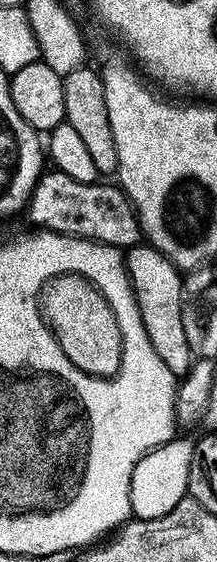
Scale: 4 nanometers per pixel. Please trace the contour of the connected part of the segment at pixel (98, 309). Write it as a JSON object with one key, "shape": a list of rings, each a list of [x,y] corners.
{"shape":[[[62,273],[58,277],[52,278],[51,281],[42,286],[40,308],[43,321],[54,332],[54,338],[58,340],[64,355],[68,355],[68,359],[73,365],[80,367],[80,371],[93,377],[113,378],[122,365],[120,323],[116,319],[106,296],[87,277],[81,277],[78,273]]]}

